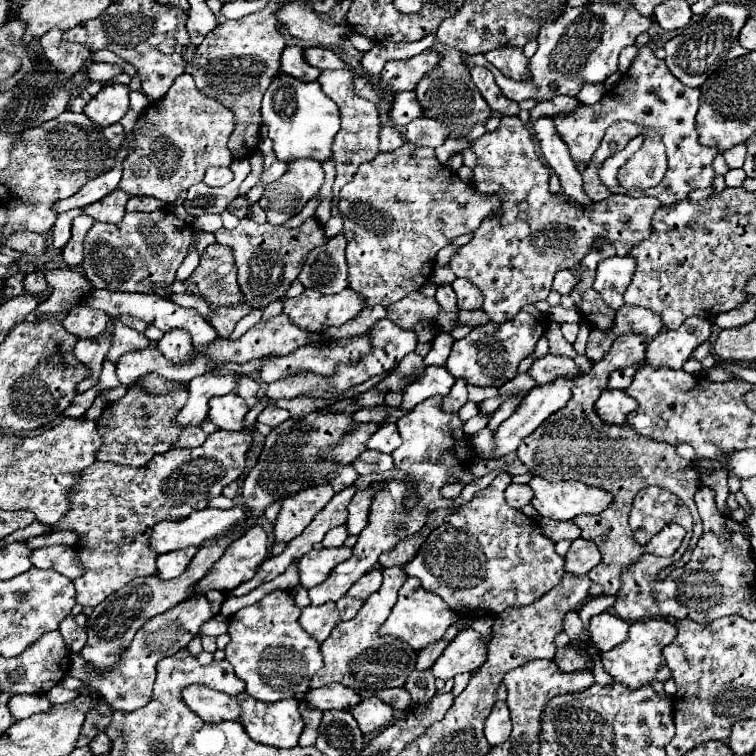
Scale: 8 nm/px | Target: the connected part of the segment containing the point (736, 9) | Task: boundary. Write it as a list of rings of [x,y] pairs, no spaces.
[[[716,3],[708,15],[702,15],[696,23],[688,25],[680,35],[664,45],[668,69],[686,87],[700,87],[710,77],[710,71],[714,71],[716,65],[748,53],[748,49],[738,43],[738,33],[748,17],[748,3]]]

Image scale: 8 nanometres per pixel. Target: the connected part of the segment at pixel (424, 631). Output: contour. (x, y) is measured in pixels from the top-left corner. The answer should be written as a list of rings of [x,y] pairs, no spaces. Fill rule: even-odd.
[[[408,577],[406,583],[402,585],[402,589],[398,591],[398,601],[396,601],[390,617],[380,627],[380,633],[394,635],[394,637],[410,643],[416,651],[422,651],[430,643],[438,641],[446,633],[446,629],[456,621],[458,621],[458,615],[454,615],[454,611],[450,611],[450,607],[438,595],[424,591],[422,585],[418,583],[418,579]]]

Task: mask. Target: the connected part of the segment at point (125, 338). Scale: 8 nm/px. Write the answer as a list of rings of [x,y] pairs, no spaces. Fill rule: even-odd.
[[[114,319],[114,343],[106,355],[108,361],[118,363],[120,355],[124,355],[126,351],[136,351],[136,349],[146,349],[148,347],[148,339],[138,333],[138,331],[130,331],[128,327],[124,327],[120,323],[120,319]]]

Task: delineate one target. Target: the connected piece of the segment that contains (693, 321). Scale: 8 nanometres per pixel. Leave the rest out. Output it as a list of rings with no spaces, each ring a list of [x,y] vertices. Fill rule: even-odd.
[[[700,317],[686,319],[680,329],[664,331],[654,337],[646,351],[646,361],[650,367],[670,367],[682,369],[690,359],[692,351],[710,337],[710,321]]]

